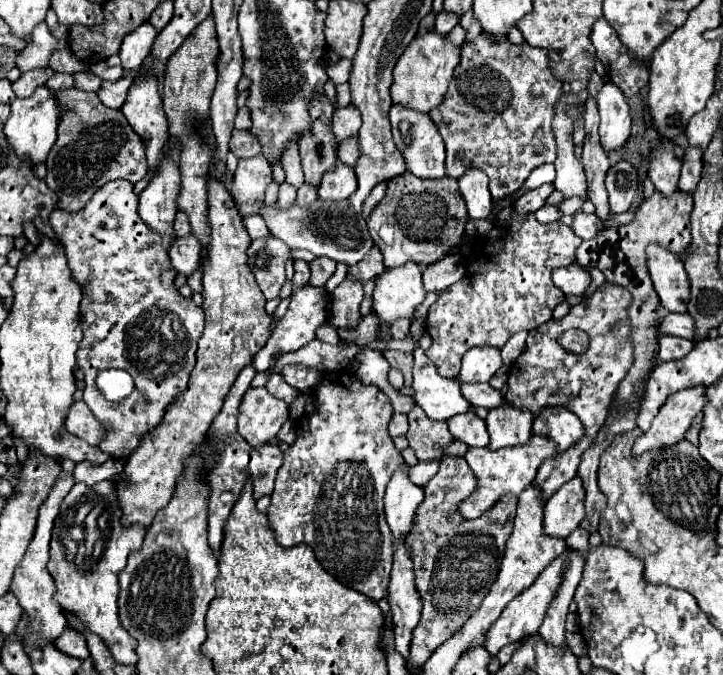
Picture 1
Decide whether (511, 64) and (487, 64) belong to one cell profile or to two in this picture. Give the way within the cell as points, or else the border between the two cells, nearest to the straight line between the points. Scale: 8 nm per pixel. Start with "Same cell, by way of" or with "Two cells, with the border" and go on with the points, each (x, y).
Same cell, by way of (499, 65)

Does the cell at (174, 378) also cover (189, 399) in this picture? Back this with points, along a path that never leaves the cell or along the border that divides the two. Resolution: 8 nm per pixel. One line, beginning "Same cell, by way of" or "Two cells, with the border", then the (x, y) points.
Two cells, with the border (146, 433), (160, 424), (172, 400), (188, 387), (188, 382), (196, 363), (197, 343), (202, 337), (203, 332)

